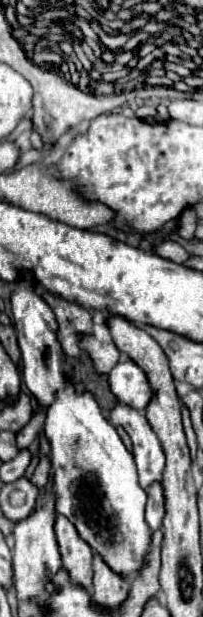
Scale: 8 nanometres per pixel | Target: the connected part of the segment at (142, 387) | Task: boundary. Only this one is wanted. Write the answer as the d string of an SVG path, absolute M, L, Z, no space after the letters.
M132 360L118 362L112 368L108 380L110 380L112 394L120 402L124 402L136 410L144 410L148 406L148 402L152 400L152 388L146 380L146 374Z

